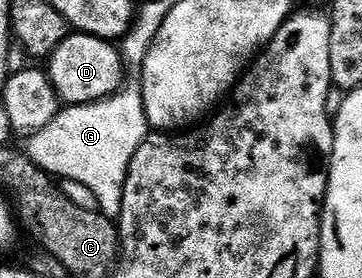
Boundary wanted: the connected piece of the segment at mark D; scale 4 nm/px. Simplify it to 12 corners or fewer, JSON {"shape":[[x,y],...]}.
{"shape":[[70,33],[49,79],[67,106],[121,90],[126,61],[113,42]]}

